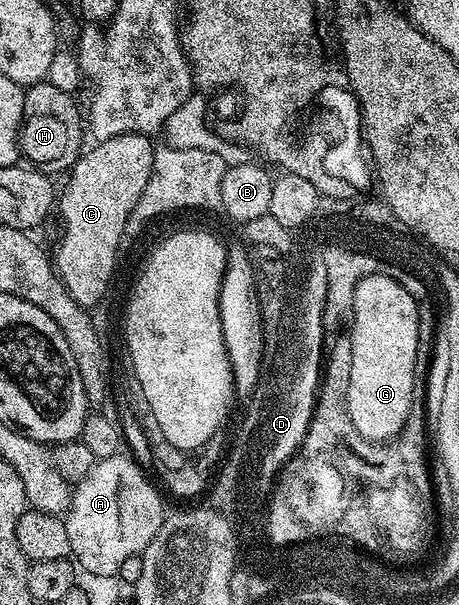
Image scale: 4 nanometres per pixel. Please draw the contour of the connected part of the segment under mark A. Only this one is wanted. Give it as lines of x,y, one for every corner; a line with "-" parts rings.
124,453
106,457
92,466
81,483
75,484
72,503
63,516
66,534
70,537
71,558
78,564
81,572
116,575
126,557
143,556
165,518
164,503
160,500
155,485
144,476
143,469
134,460
127,459

